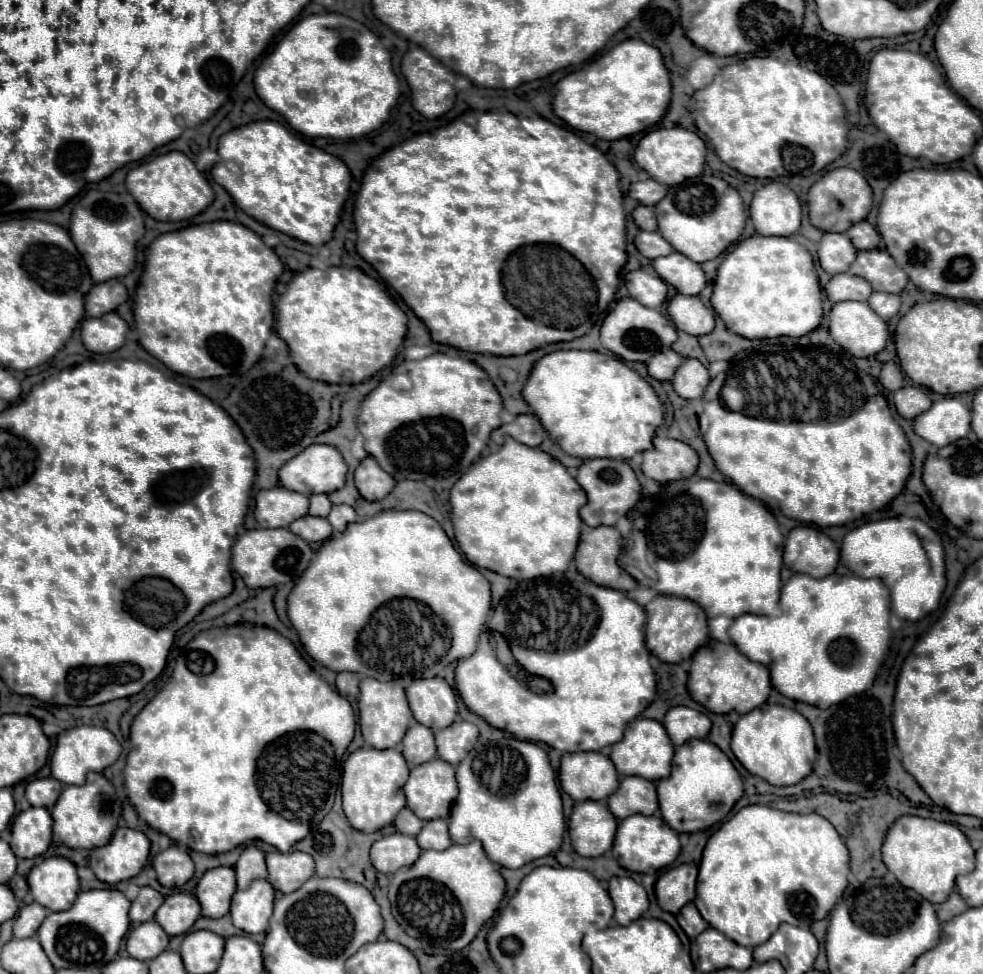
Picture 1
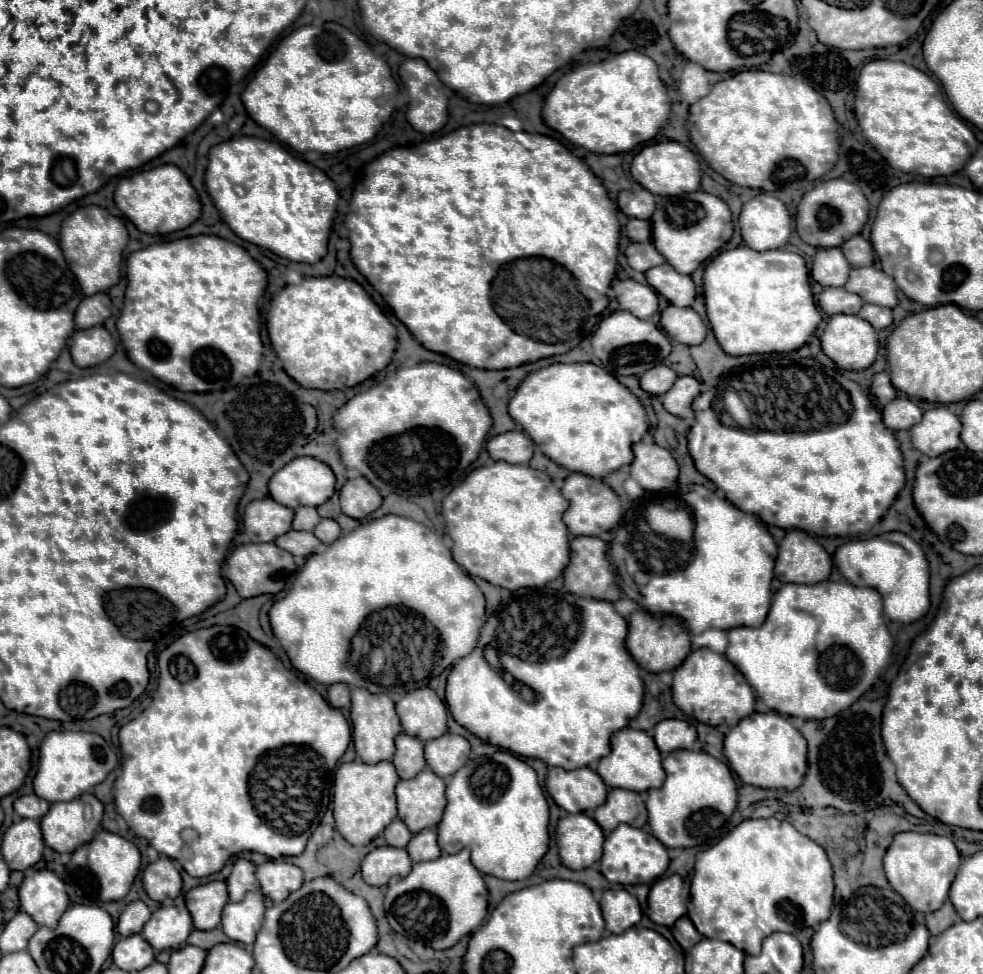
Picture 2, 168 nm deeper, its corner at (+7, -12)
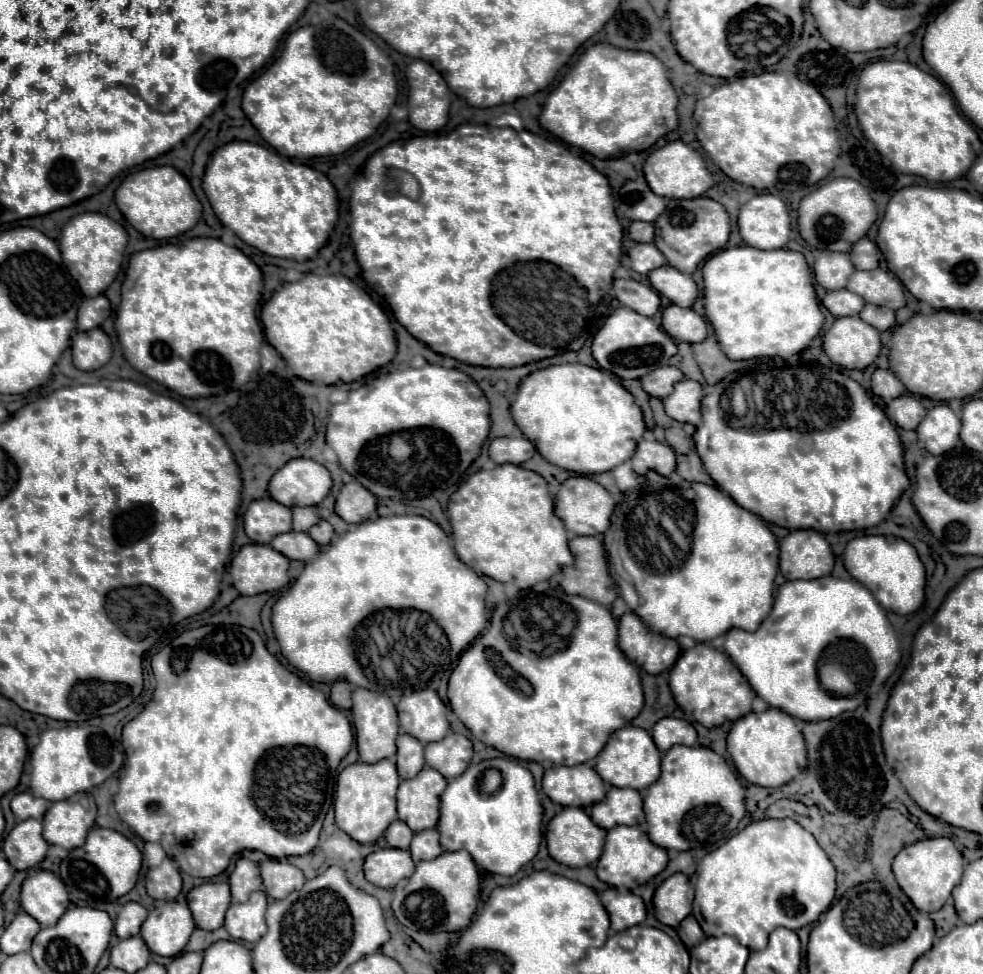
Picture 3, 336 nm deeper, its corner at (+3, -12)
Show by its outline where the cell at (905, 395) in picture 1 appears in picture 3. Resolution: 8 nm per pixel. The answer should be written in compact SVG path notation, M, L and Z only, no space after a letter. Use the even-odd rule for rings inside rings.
M900 395L898 399L890 401L886 407L888 419L902 429L916 429L918 423L924 419L926 409L914 395Z

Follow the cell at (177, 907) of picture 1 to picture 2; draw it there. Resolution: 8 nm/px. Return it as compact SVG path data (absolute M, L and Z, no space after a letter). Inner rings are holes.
M172 905L154 911L150 921L142 929L142 935L154 949L162 951L162 949L184 945L192 929L194 927L192 927L190 913L186 909L178 909Z

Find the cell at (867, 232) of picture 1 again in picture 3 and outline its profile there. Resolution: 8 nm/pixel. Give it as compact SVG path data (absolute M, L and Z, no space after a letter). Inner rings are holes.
M860 239L850 251L850 259L856 269L876 269L878 267L878 247L870 239Z

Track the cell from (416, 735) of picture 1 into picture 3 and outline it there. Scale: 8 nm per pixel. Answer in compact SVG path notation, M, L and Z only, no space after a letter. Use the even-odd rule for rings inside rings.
M406 733L398 735L396 745L398 745L398 755L396 755L398 775L400 779L412 779L424 767L424 745Z

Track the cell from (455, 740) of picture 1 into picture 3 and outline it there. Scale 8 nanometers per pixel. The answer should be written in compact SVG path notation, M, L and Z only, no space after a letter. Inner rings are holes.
M450 733L442 741L428 743L424 747L424 757L430 767L440 771L450 781L466 771L472 759L472 743L464 735Z

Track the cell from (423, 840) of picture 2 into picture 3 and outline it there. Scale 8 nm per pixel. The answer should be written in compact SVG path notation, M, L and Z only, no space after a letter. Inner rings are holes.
M424 829L414 833L410 853L416 863L424 859L436 859L442 853L442 847L438 841L438 829Z

